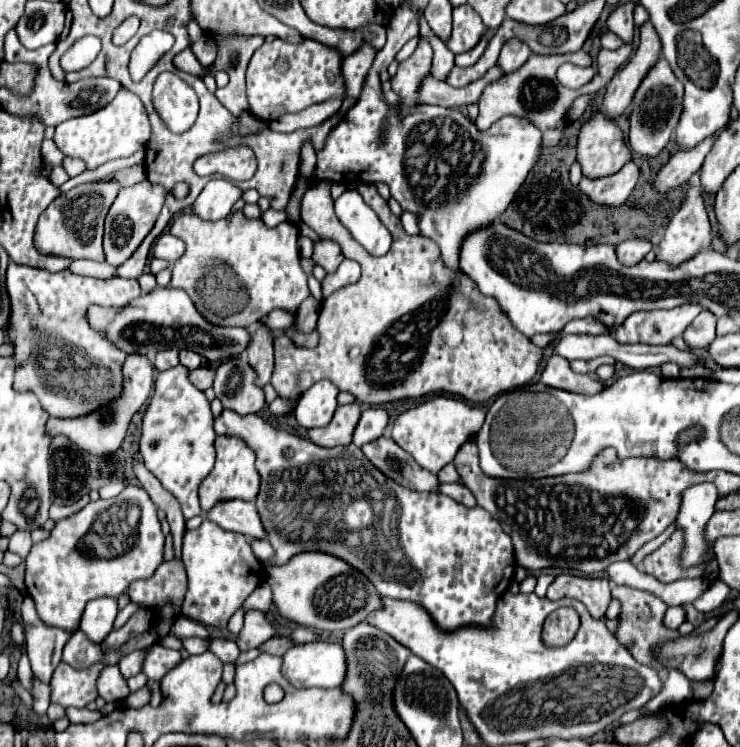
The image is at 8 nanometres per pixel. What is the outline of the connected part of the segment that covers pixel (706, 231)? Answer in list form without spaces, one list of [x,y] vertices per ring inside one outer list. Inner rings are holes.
[[[695,173],[689,179],[689,191],[687,191],[687,199],[681,205],[681,209],[671,217],[667,231],[659,243],[659,253],[657,253],[657,261],[665,261],[669,265],[681,265],[689,259],[693,259],[697,253],[705,251],[711,247],[711,223],[705,211],[705,203],[701,197],[701,181],[699,181],[699,173]]]

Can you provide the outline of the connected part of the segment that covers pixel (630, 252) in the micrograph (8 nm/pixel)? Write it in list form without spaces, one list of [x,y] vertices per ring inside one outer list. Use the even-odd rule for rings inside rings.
[[[633,237],[633,239],[627,239],[627,241],[623,241],[623,243],[617,245],[617,257],[619,257],[619,261],[621,261],[623,265],[635,265],[635,263],[639,263],[651,249],[653,249],[651,241]]]

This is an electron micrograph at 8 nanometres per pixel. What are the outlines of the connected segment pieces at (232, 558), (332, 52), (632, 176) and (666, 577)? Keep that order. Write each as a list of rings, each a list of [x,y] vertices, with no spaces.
[[[203,519],[201,527],[185,531],[183,565],[187,571],[183,613],[209,627],[227,627],[233,613],[265,579],[265,569],[253,555],[245,535],[225,531],[207,519]]]
[[[275,39],[263,43],[251,57],[247,69],[247,101],[249,113],[261,121],[277,121],[287,113],[297,113],[309,105],[327,99],[345,99],[345,77],[341,75],[343,55],[335,47],[325,47],[313,39],[289,43]]]
[[[633,160],[629,161],[619,173],[601,177],[601,179],[589,179],[583,177],[579,183],[579,189],[595,203],[603,205],[621,205],[629,199],[631,191],[635,189],[639,179],[639,167]]]
[[[675,529],[675,533],[651,555],[643,559],[643,573],[653,575],[661,583],[673,583],[677,579],[703,577],[705,563],[693,565],[689,569],[681,567],[681,551],[685,547],[685,531]]]

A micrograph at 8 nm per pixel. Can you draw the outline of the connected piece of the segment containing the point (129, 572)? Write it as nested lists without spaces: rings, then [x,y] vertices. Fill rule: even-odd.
[[[127,487],[119,497],[107,501],[99,499],[95,503],[89,503],[79,513],[57,521],[51,537],[31,547],[25,559],[25,585],[35,601],[37,613],[45,623],[63,629],[77,629],[83,609],[91,599],[99,599],[101,595],[119,597],[129,589],[133,581],[151,577],[157,565],[163,561],[163,543],[165,537],[157,519],[157,507],[153,505],[149,493],[143,487]],[[131,505],[137,505],[141,511],[137,527],[125,527],[125,515]]]

